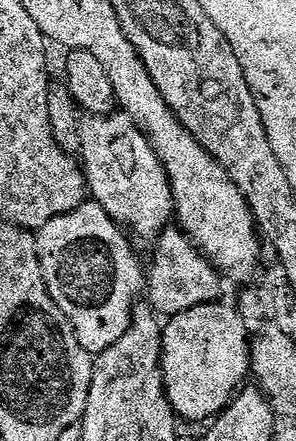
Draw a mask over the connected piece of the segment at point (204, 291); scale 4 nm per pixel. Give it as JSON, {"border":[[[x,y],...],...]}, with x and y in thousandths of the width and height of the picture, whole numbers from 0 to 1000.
{"border":[[[568,517],[554,522],[530,542],[530,556],[537,556],[537,569],[527,571],[524,587],[510,594],[510,615],[497,621],[497,667],[510,673],[507,692],[541,714],[608,712],[655,694],[689,694],[699,685],[730,683],[743,673],[747,644],[730,633],[726,605],[689,576],[676,576],[669,558],[618,528],[615,519]]]}

